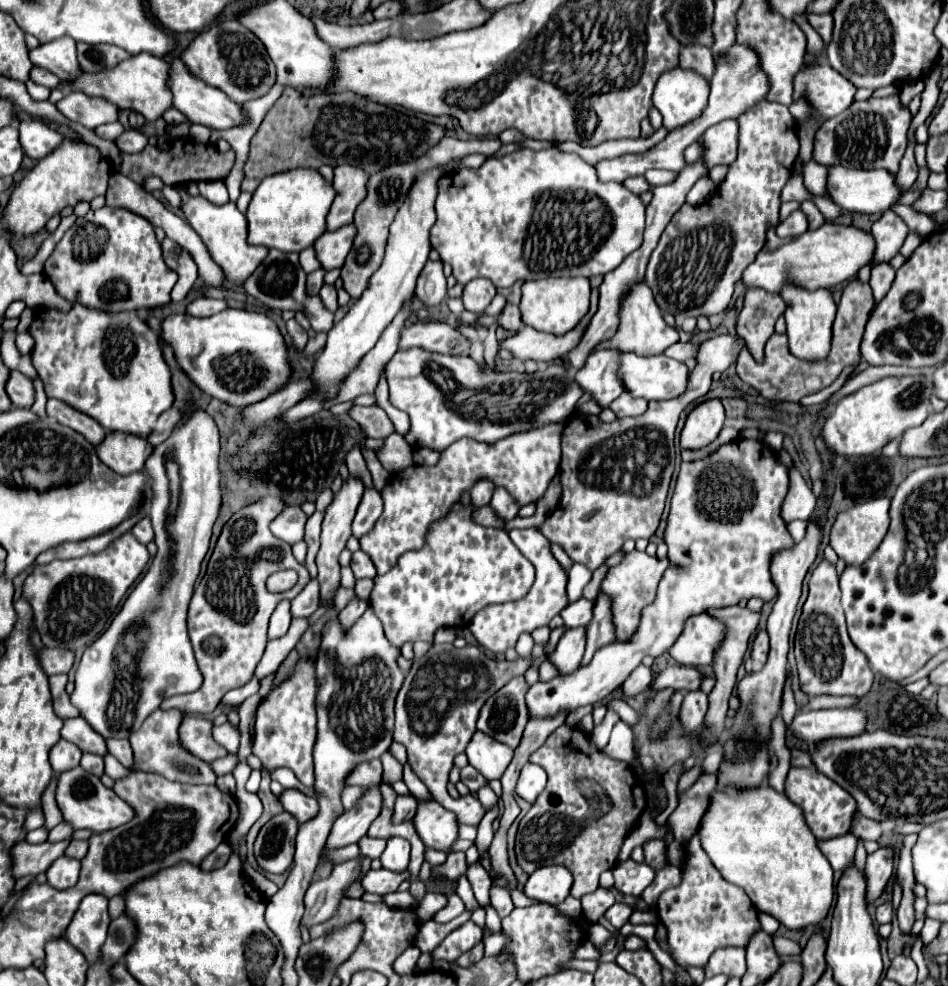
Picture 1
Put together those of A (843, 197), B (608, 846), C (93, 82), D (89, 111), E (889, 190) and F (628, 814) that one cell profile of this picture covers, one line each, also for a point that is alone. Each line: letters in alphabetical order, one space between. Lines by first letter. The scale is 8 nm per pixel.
A E
B F
C
D

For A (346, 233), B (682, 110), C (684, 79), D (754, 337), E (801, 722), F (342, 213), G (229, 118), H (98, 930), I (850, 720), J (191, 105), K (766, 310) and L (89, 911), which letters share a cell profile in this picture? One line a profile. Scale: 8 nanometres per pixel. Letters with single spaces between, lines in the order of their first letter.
A
B C
D K
E I
F
G J
H L

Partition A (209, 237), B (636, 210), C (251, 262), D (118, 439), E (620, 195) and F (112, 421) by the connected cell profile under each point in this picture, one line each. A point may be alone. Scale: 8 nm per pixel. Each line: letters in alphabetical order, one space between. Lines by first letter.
A C
B E
D
F

